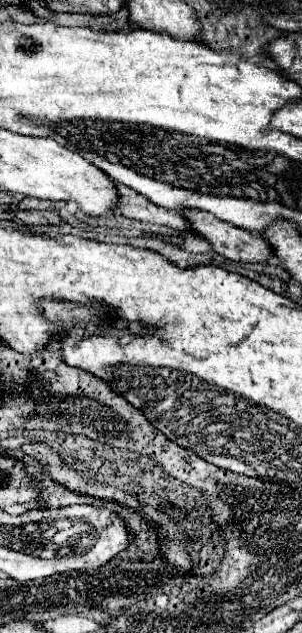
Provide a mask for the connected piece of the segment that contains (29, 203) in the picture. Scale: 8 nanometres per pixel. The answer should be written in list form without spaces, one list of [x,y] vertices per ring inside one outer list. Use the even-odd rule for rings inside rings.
[[[25,197],[21,203],[19,203],[19,209],[25,211],[25,209],[57,209],[57,203],[55,201],[41,201],[41,199],[33,199],[33,197]]]

